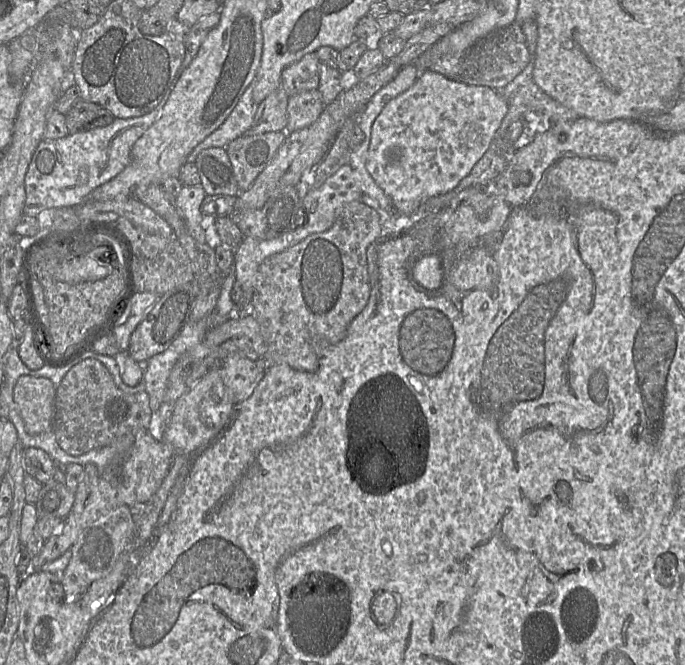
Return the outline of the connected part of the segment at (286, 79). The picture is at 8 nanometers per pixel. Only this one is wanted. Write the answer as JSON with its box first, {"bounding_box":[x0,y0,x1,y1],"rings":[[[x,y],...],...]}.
{"bounding_box":[281,52,320,97],"rings":[[[316,52],[304,55],[300,60],[283,69],[281,87],[289,97],[301,91],[317,89],[319,67],[320,60]]]}

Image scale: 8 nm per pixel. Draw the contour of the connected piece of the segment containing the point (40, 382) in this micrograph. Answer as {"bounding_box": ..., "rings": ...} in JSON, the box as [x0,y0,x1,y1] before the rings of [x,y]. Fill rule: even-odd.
{"bounding_box":[13,375,56,434],"rings":[[[22,375],[18,378],[13,397],[28,434],[53,431],[56,389],[45,377]]]}

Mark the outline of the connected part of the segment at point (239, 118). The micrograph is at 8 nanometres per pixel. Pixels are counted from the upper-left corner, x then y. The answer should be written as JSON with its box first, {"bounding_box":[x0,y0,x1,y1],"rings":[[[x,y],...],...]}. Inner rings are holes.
{"bounding_box":[187,82,258,162],"rings":[[[252,82],[224,123],[193,149],[187,162],[195,162],[198,155],[207,148],[226,148],[231,141],[244,135],[253,124],[258,105],[253,100]]]}

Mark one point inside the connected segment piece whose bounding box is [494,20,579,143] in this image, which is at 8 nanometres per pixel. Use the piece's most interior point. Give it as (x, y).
(523, 96)

